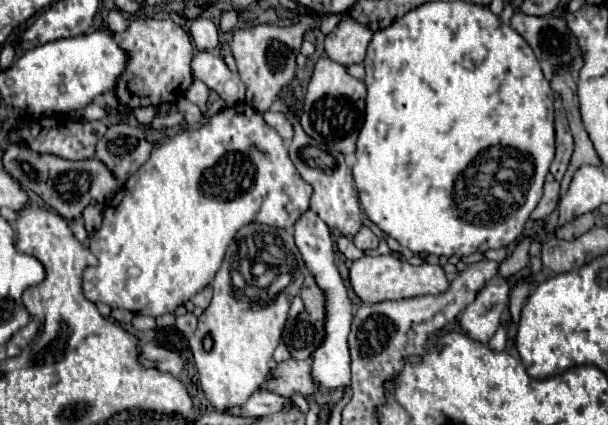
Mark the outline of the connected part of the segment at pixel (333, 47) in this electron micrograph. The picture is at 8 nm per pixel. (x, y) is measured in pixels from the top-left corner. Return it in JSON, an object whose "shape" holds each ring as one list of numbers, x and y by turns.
{"shape":[[345,16,337,28,325,36,325,52,337,64,361,64,371,36,373,32,367,26,359,24,351,16]]}

